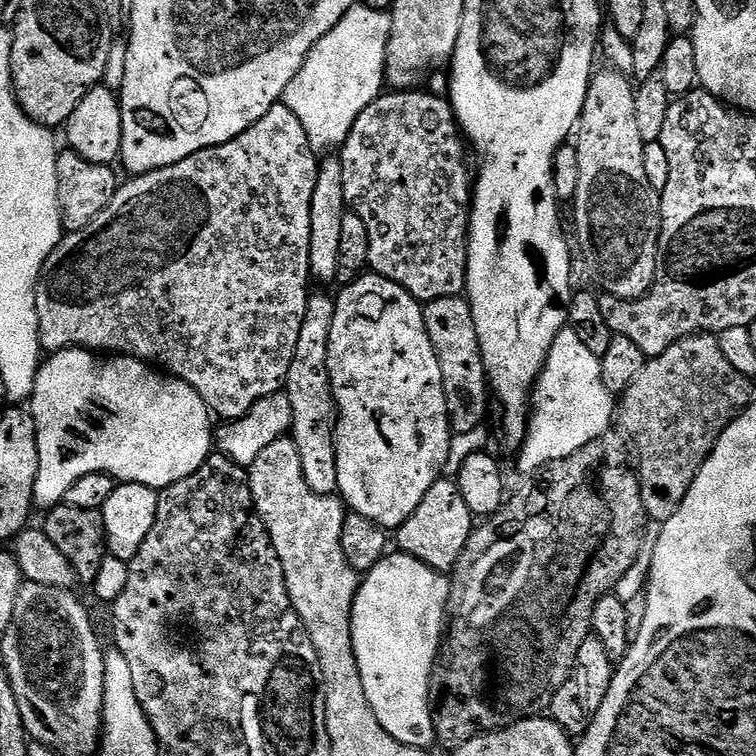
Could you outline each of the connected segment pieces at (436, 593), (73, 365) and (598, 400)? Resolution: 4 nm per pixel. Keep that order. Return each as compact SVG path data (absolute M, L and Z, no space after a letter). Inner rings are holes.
M385 555L378 566L366 573L356 592L352 607L354 654L366 689L366 702L382 722L382 730L406 746L428 750L436 744L430 703L432 669L442 648L452 582L447 575L423 567L418 560L409 559L400 568L401 557L392 555Z
M63 348L61 352L51 353L41 363L36 381L34 382L34 394L30 401L30 411L36 423L36 441L38 442L38 458L40 459L39 476L34 486L34 504L37 509L51 510L58 504L64 503L66 494L78 478L86 478L86 474L98 474L105 472L116 477L117 481L126 484L144 484L148 488L163 490L172 484L185 480L190 474L194 474L207 462L208 457L214 452L214 428L212 432L213 417L208 407L202 402L202 398L185 380L177 380L171 374L165 374L157 370L153 365L147 364L133 356L119 354L97 354L86 348Z
M565 326L554 338L540 377L530 392L528 437L519 449L520 468L535 474L547 464L570 458L582 446L606 434L614 424L614 396L603 384L601 357L590 354L582 338Z

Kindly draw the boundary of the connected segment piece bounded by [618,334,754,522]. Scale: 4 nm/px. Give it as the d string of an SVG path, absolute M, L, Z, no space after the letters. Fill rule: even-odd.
M712 334L687 336L674 342L666 354L645 359L644 369L619 397L618 424L634 445L639 459L640 456L644 459L644 465L641 463L638 468L640 489L644 511L651 519L653 516L657 522L669 520L678 506L682 506L694 478L710 458L718 438L726 435L730 422L739 420L753 403L752 384L749 377L738 374L738 370L730 366L726 354L722 354L719 339Z

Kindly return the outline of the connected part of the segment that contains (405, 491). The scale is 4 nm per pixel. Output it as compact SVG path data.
M365 274L353 280L351 284L339 289L340 296L335 297L334 326L330 326L330 354L328 355L328 373L332 379L332 397L336 399L338 419L336 421L336 457L338 458L338 495L351 511L362 514L362 518L370 518L385 530L401 528L418 510L418 506L426 498L426 494L436 480L445 475L444 467L448 464L448 455L452 452L454 433L448 421L446 410L446 394L442 390L442 366L438 366L438 354L434 354L434 346L430 342L430 334L426 330L424 309L421 301L415 300L398 282L390 282L390 278L382 278L375 274Z

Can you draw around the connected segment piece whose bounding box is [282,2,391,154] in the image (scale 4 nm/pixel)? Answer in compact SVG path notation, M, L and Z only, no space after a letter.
M362 2L353 3L350 10L317 44L302 62L302 70L294 74L290 86L286 86L282 103L289 108L310 138L310 146L317 154L328 154L346 142L358 114L382 95L386 88L387 44L391 36L391 18L388 12L370 10Z

